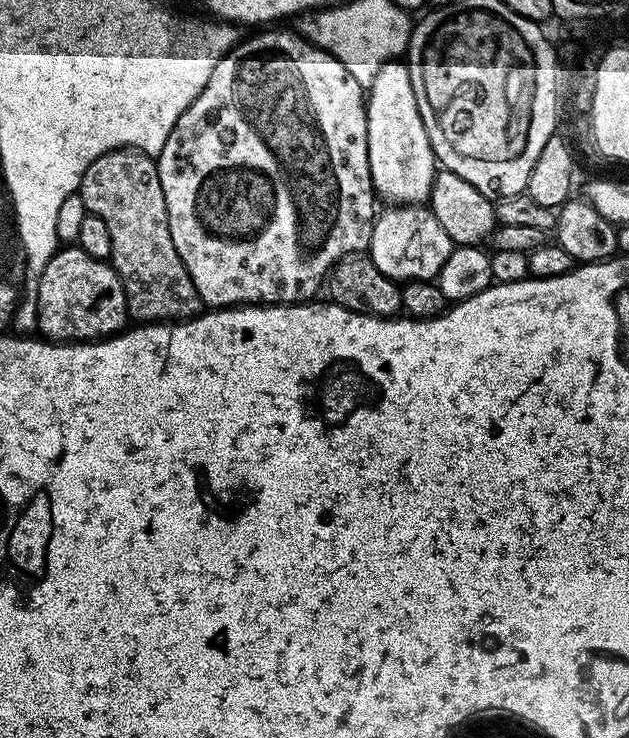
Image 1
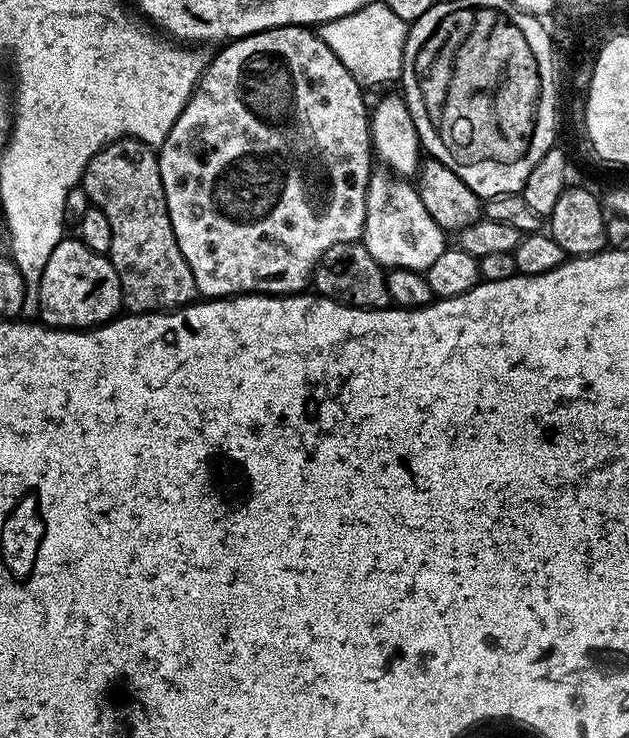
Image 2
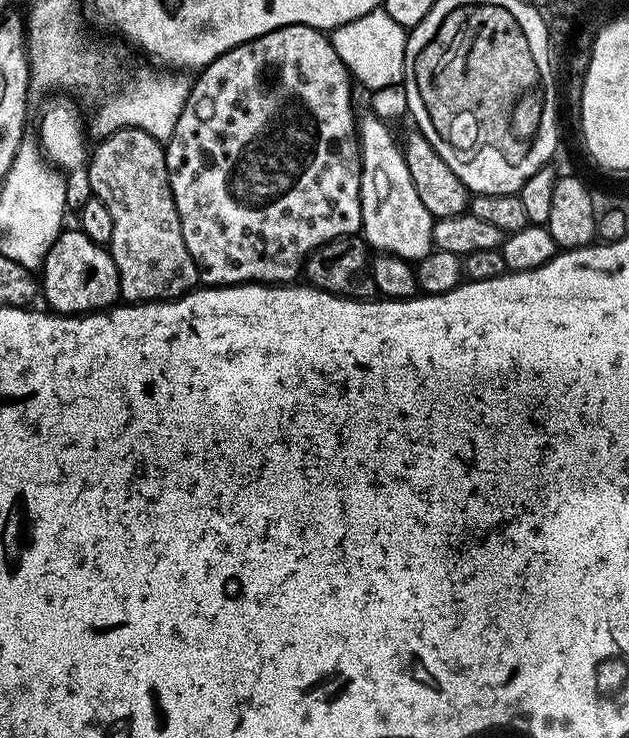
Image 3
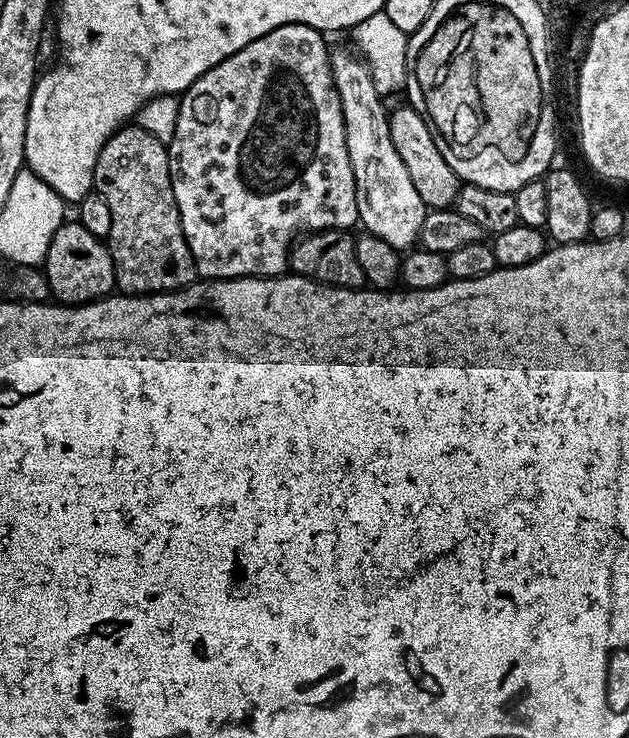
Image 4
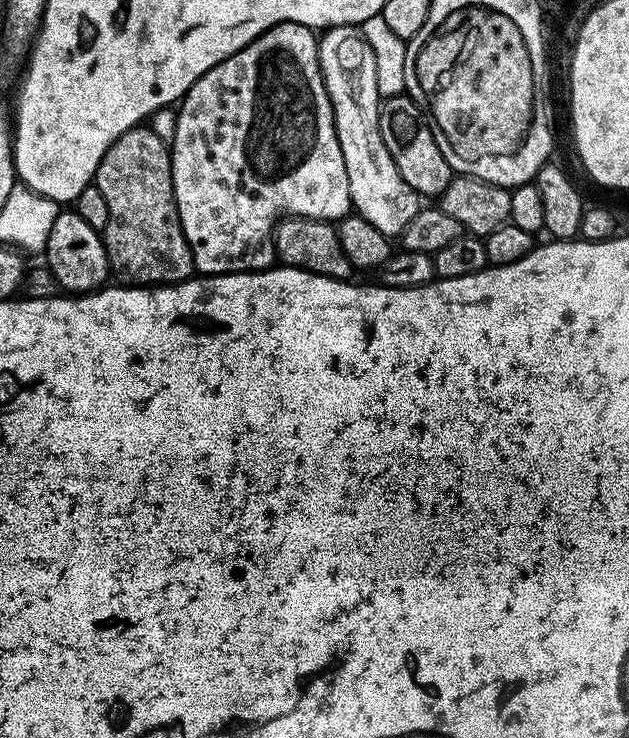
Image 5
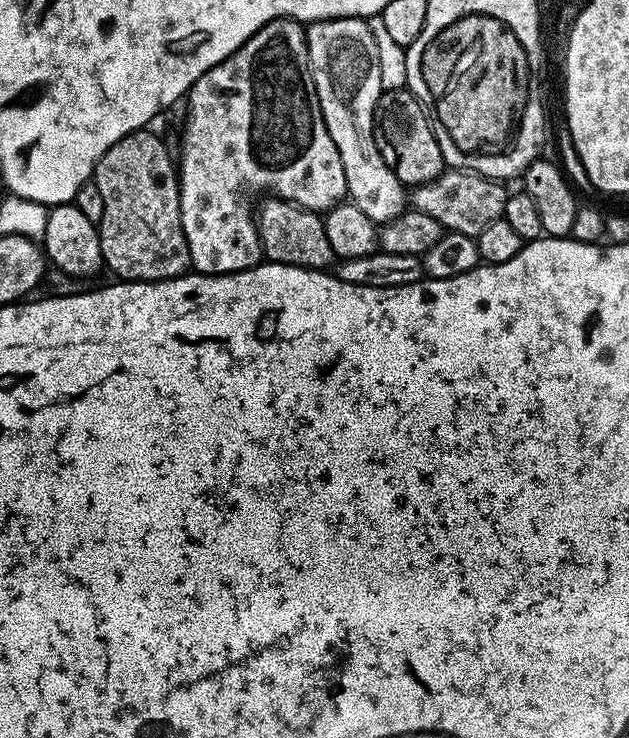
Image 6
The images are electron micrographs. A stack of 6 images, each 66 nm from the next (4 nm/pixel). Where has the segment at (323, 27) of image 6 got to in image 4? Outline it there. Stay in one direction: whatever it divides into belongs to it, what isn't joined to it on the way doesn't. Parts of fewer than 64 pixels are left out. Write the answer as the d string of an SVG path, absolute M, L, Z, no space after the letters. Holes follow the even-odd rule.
M333 47L330 59L332 77L342 102L346 150L356 179L359 223L382 238L382 242L390 242L392 248L408 250L420 239L426 206L422 198L418 198L418 190L414 190L414 182L410 182L410 174L406 174L406 166L402 166L394 142L390 142L389 113L386 108L384 112L385 101L380 92L374 90L370 70L357 53L348 48Z

